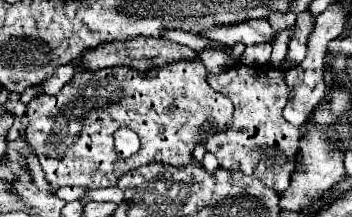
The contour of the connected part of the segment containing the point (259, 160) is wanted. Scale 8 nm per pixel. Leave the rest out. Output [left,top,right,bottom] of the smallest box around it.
[205,65,299,191]

